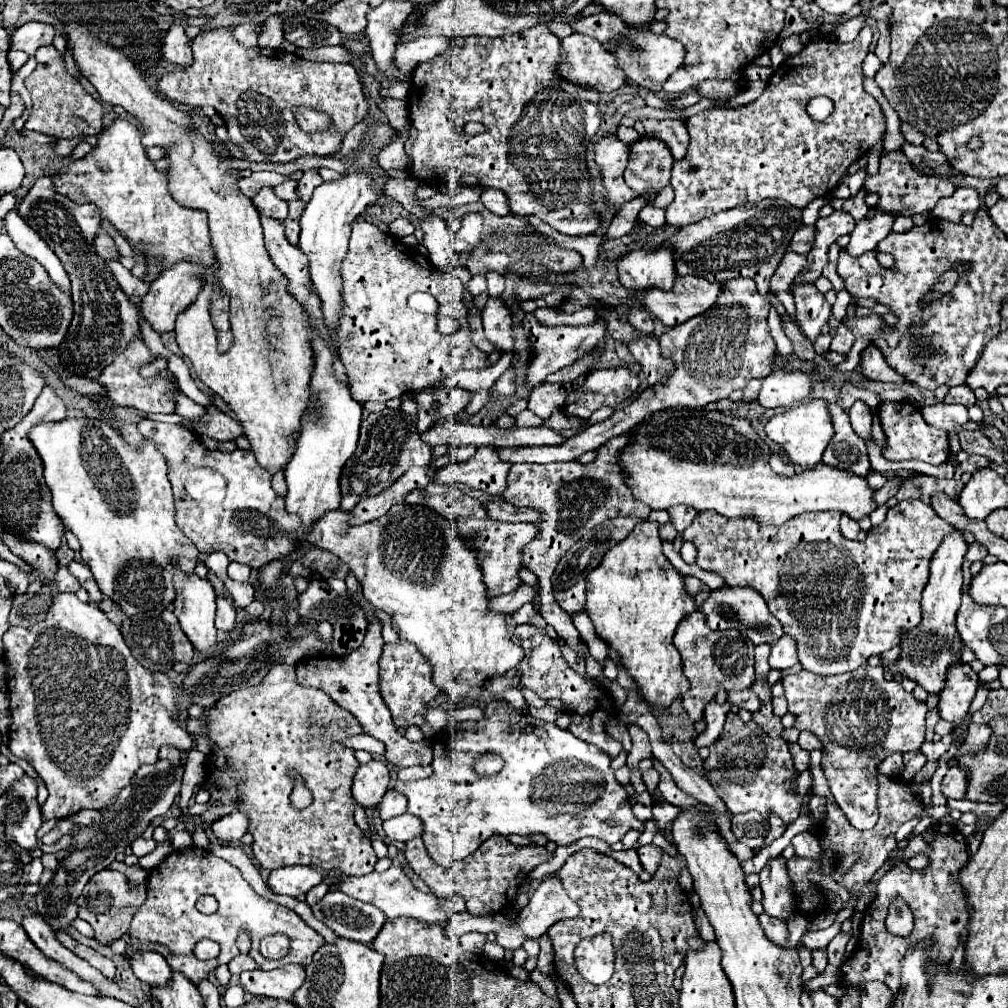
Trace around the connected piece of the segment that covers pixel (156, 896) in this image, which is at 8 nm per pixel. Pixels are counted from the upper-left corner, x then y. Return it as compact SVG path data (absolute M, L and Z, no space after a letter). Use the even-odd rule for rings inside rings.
M189 846L185 850L175 850L157 868L151 870L147 880L147 900L133 914L129 934L137 940L159 942L171 948L171 956L167 958L169 966L175 972L181 972L187 980L191 980L197 986L199 982L207 980L209 972L213 972L221 964L227 964L233 956L239 954L237 938L241 930L249 932L251 936L249 956L255 958L261 970L273 970L285 964L307 966L311 964L313 954L325 944L323 936L319 936L313 928L309 928L293 910L257 896L257 892L249 886L249 882L241 876L239 868L235 868L223 858L217 858L209 850ZM203 894L211 894L219 902L217 912L211 916L201 914L195 908L197 898ZM275 932L287 934L291 938L289 954L281 960L267 960L259 952L259 940ZM201 938L211 938L221 946L221 952L217 958L199 960L193 956L193 946Z

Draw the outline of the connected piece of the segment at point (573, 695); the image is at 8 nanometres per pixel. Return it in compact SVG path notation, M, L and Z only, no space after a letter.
M529 624L515 628L513 642L525 650L525 658L505 674L485 680L484 689L489 692L489 696L501 698L501 694L509 688L527 688L543 700L559 698L567 706L567 710L579 714L579 718L573 718L569 732L573 732L577 738L581 738L589 744L599 746L601 750L609 752L611 756L617 756L623 748L621 742L609 738L607 732L603 732L607 716L613 712L613 706L609 702L609 696L599 686L595 686L595 680L589 676L579 676L573 668L569 668L569 664L561 656L559 644L553 642L545 632L535 632L535 628Z

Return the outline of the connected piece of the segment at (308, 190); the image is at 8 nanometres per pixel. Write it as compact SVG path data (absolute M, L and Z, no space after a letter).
M317 168L303 172L303 176L301 176L301 180L299 180L301 200L303 200L303 202L307 202L307 200L311 198L311 194L313 194L313 190L315 190L321 182L323 182L323 180L321 180L321 176L319 176L319 170L317 170Z

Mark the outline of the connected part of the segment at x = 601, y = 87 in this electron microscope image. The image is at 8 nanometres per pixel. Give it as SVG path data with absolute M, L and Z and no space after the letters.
M571 34L561 40L561 66L559 72L563 78L577 82L577 84L587 84L597 88L599 92L613 92L625 84L625 72L617 66L617 58L603 48L597 40L591 36L581 36L581 34Z

